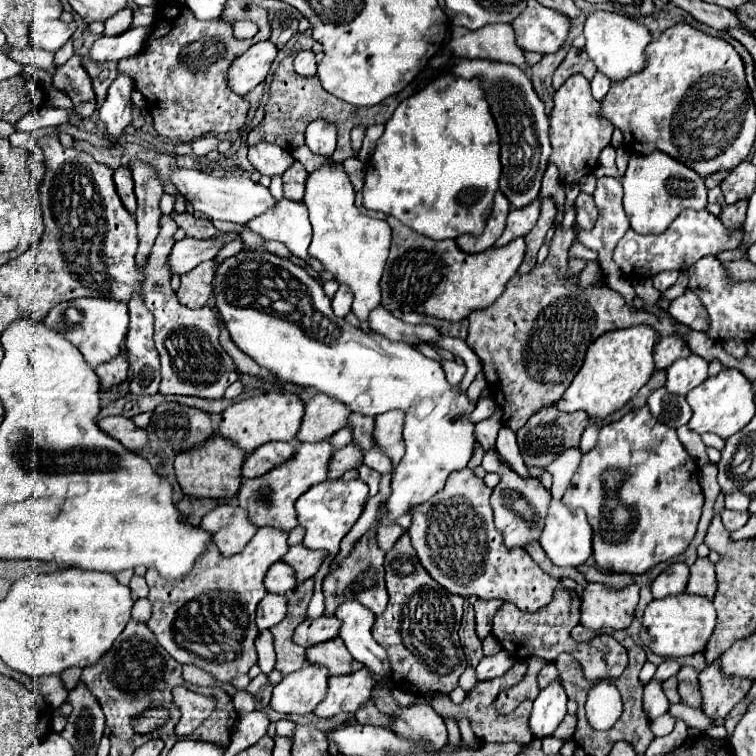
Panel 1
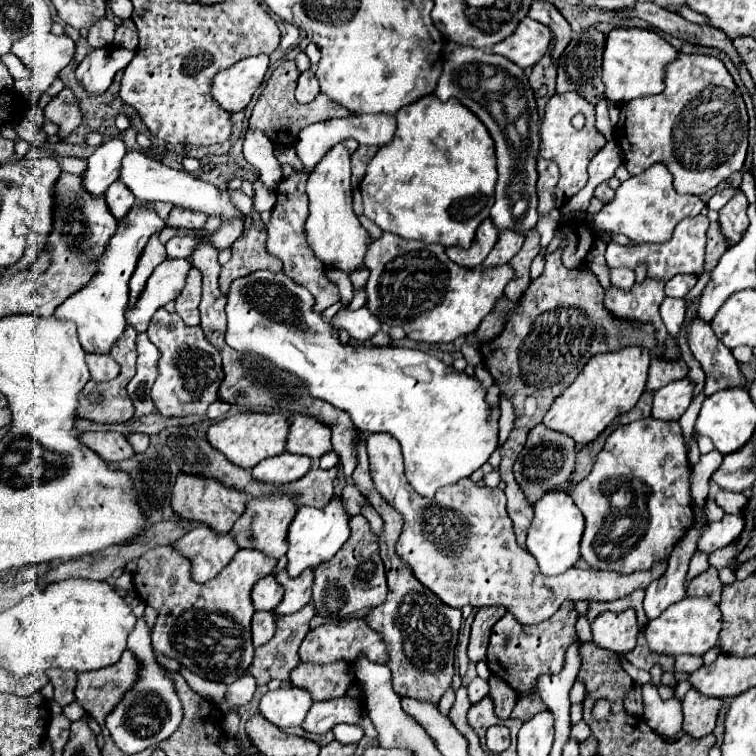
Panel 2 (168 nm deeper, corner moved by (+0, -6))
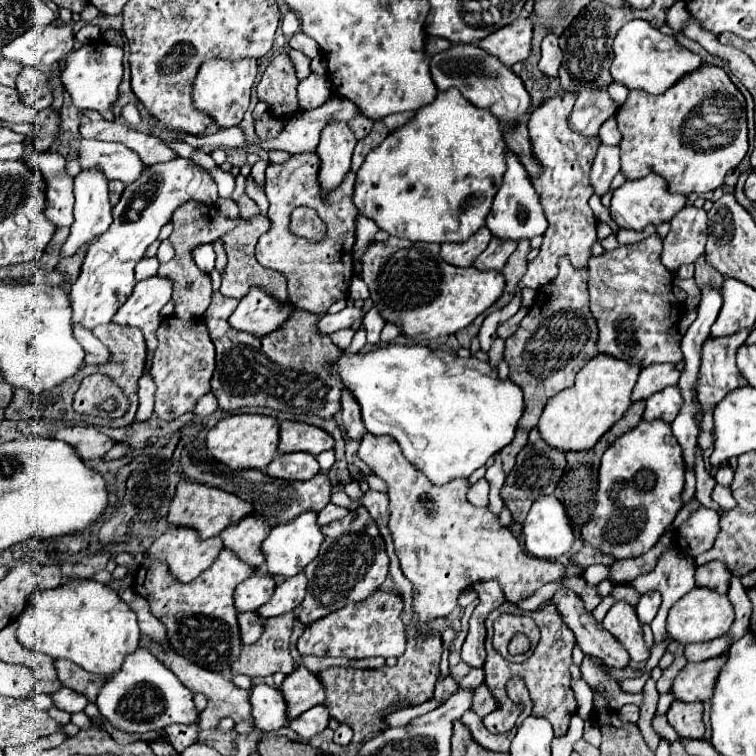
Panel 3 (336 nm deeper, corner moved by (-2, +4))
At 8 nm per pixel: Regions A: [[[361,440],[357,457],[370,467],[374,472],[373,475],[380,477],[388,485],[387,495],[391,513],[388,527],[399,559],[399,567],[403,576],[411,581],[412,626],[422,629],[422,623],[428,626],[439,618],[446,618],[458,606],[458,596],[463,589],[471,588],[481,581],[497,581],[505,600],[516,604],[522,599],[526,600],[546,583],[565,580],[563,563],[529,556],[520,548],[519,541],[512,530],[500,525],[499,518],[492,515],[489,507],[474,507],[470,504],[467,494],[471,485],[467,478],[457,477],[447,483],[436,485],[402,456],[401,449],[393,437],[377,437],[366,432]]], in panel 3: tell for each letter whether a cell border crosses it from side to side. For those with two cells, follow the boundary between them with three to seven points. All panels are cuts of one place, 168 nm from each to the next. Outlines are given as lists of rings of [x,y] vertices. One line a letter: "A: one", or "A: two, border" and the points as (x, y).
A: one

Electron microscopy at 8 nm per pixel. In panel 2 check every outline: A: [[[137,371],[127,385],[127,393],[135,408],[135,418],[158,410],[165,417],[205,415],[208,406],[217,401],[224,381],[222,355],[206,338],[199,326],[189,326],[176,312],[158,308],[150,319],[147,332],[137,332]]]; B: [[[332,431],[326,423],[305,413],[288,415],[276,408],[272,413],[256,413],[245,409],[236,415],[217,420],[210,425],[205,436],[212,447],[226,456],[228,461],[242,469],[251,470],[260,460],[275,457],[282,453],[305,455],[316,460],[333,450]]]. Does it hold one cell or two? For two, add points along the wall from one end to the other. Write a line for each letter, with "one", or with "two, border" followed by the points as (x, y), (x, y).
A: two, border (147, 332), (147, 337), (160, 353), (158, 373), (150, 390), (156, 409)
B: two, border (291, 417), (284, 447), (285, 451)

